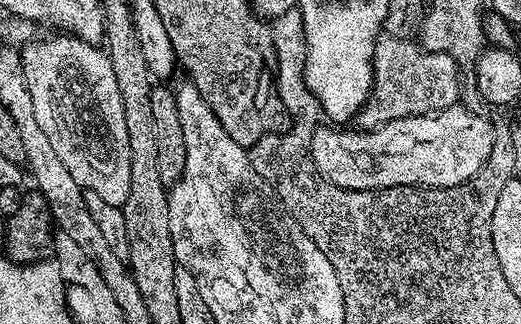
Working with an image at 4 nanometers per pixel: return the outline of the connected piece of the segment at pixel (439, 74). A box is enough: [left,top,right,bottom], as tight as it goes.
[352,34,460,132]

